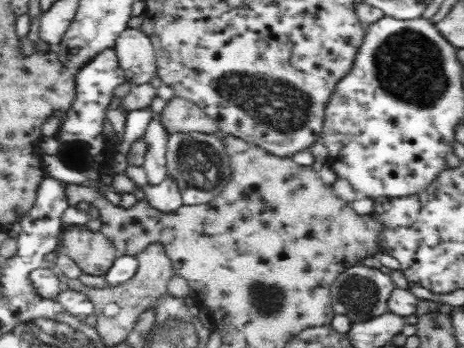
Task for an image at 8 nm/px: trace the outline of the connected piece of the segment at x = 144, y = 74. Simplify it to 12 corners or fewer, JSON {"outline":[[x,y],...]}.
{"outline":[[126,27],[114,48],[130,85],[157,75],[153,45]]}

